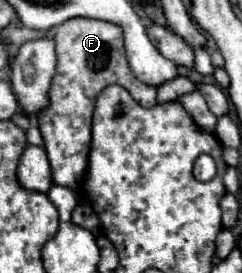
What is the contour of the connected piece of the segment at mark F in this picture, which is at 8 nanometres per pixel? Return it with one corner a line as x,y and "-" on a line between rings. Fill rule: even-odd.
71,18
57,26
55,48
57,72
51,80
49,104
37,112
37,122
51,164
53,182
75,190
83,180
87,168
91,116
97,94
109,84
119,84
133,96
135,102
139,102
143,108
151,108
157,104
157,88
133,76
125,58
123,30
113,22
93,18

